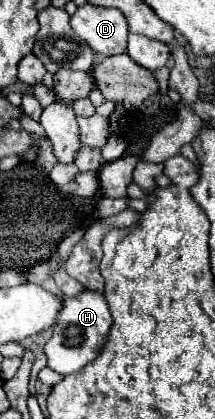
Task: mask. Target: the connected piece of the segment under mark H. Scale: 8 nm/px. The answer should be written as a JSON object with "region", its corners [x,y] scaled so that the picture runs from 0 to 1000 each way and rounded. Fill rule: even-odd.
{"region":[[[391,695],[363,709],[298,714],[288,752],[270,757],[270,776],[242,790],[242,809],[214,819],[205,842],[223,852],[223,876],[251,881],[279,895],[363,890],[381,876],[428,866],[493,823],[512,804],[512,785],[530,776],[530,761],[512,752],[502,723],[474,699]]]}

